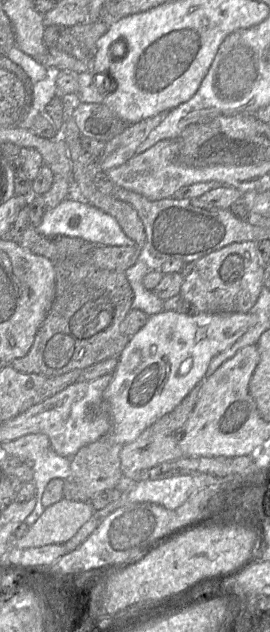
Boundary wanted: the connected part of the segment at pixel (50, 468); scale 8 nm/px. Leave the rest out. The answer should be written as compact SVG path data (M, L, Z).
M50 446L33 461L33 482L35 485L36 505L25 519L32 526L46 509L42 504L42 495L48 482L54 478L67 479L70 475L70 458L58 455Z

